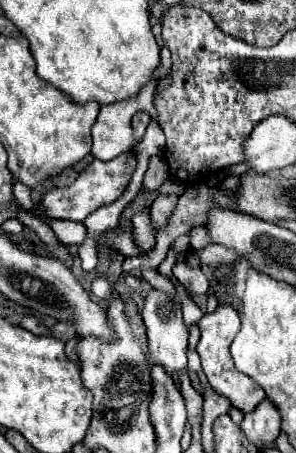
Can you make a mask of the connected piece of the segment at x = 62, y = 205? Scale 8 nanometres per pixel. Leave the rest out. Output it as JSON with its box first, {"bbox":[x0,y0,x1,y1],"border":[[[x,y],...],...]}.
{"bbox":[42,152,136,220],"border":[[[122,152],[110,162],[94,160],[84,172],[76,176],[76,180],[66,188],[52,188],[42,194],[42,210],[48,218],[66,218],[66,220],[86,220],[92,212],[96,212],[100,206],[116,202],[128,188],[130,178],[136,170],[136,156],[132,152]]]}

